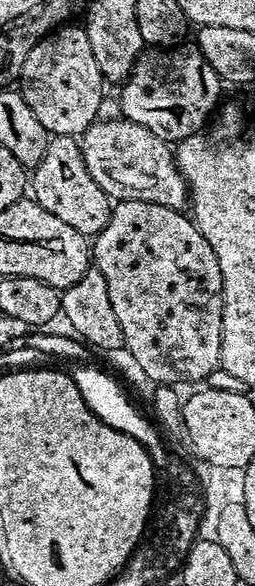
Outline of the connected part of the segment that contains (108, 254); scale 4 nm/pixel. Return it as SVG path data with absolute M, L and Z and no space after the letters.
M118 202L110 211L108 224L93 239L92 262L104 276L108 283L108 297L112 299L112 308L120 319L120 328L124 328L126 337L125 349L130 350L134 362L151 378L154 384L179 384L178 382L201 383L208 376L208 372L219 369L220 366L220 336L222 335L222 273L220 272L220 260L204 240L204 236L194 225L193 221L182 210L164 208L160 204L151 202Z

